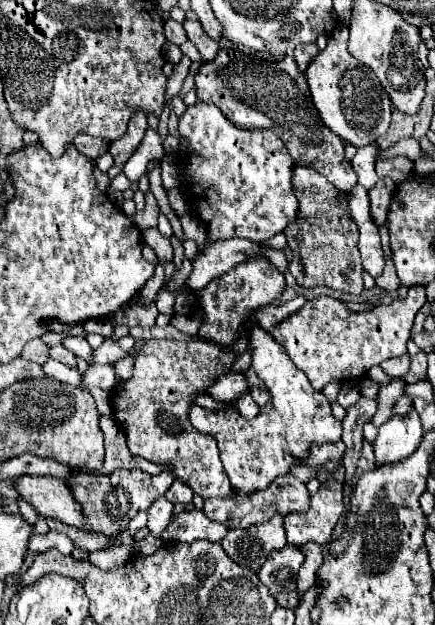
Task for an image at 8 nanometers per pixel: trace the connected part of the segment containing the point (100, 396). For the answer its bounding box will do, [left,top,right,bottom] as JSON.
[85,386,163,474]

